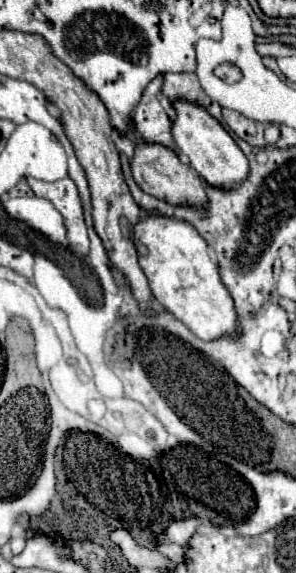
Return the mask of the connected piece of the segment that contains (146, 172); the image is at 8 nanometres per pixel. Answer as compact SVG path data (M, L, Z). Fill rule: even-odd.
M133 140L135 152L129 158L131 164L131 174L135 178L135 182L141 186L143 192L173 202L173 204L205 204L207 196L205 196L205 182L201 180L201 176L195 172L195 168L191 168L189 164L183 164L179 160L179 156L163 146L163 144L153 144L153 142L145 142L145 140Z

